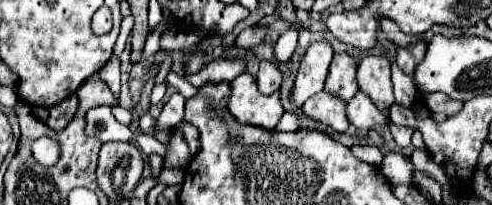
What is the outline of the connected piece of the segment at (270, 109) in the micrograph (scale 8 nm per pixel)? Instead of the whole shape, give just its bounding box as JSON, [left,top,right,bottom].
[228,73,284,129]

